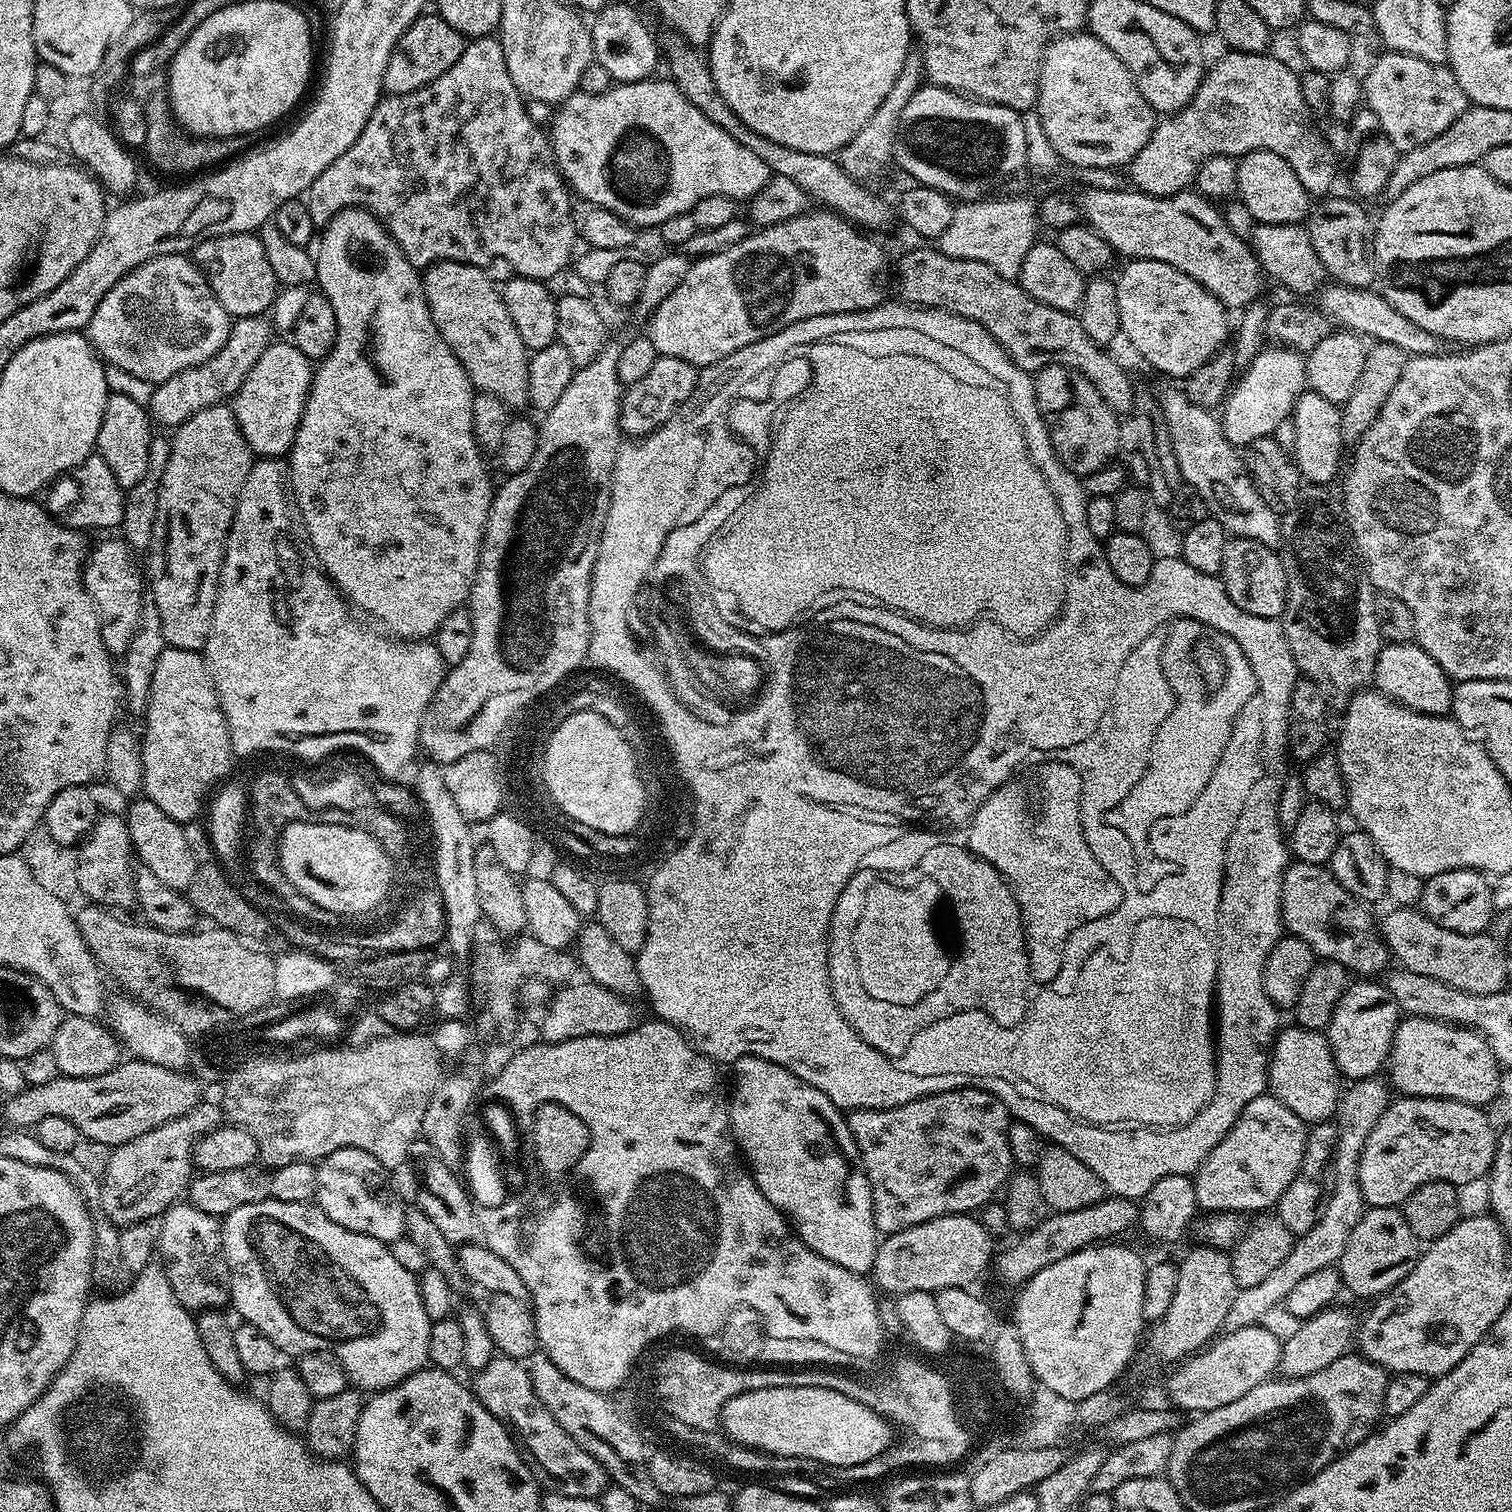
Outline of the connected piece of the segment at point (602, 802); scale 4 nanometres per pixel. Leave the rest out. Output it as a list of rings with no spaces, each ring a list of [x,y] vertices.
[[[579,710],[559,721],[544,745],[542,769],[545,785],[557,807],[577,824],[594,826],[594,830],[602,830],[602,834],[626,836],[624,828],[635,826],[644,801],[644,784],[640,780],[637,759],[637,753],[632,751],[630,742],[615,724],[593,712]]]

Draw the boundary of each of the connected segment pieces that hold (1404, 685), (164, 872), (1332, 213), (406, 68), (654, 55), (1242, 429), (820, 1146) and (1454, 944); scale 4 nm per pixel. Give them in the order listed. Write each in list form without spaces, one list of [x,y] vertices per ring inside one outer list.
[[[1385,643],[1381,647],[1376,663],[1374,688],[1383,696],[1397,700],[1399,704],[1404,704],[1415,712],[1431,716],[1448,716],[1452,710],[1453,687],[1453,681],[1442,670],[1442,666],[1438,666],[1438,662],[1434,662],[1434,658],[1430,658],[1430,654],[1426,654],[1426,650],[1422,650],[1419,644]]]
[[[136,798],[126,811],[128,828],[132,832],[132,847],[139,863],[154,874],[166,886],[174,890],[187,893],[189,886],[194,882],[194,874],[198,867],[198,859],[192,853],[192,844],[188,841],[188,836],[184,833],[185,825],[179,820],[170,818],[154,806],[147,798]]]
[[[1335,196],[1321,199],[1317,203],[1320,205],[1311,209],[1306,221],[1314,254],[1318,254],[1325,273],[1335,283],[1345,284],[1347,288],[1372,288],[1376,284],[1373,217],[1368,217],[1363,206],[1355,204],[1360,203],[1355,199],[1352,201],[1344,196]]]
[[[422,14],[404,31],[398,46],[394,46],[394,54],[390,54],[390,62],[386,62],[386,74],[384,75],[384,92],[389,96],[398,94],[410,94],[430,82],[434,78],[442,78],[458,58],[462,58],[462,50],[466,43],[466,37],[450,22],[446,22],[439,14]]]
[[[610,2],[591,17],[592,55],[595,63],[601,64],[611,74],[613,81],[621,84],[649,79],[662,60],[657,37],[652,37],[648,24],[628,4]]]
[[[1265,346],[1254,362],[1239,373],[1238,379],[1228,389],[1218,416],[1226,438],[1237,449],[1247,449],[1254,438],[1273,435],[1278,424],[1291,417],[1296,399],[1308,383],[1304,361],[1305,357],[1292,348]]]
[[[743,1056],[734,1065],[736,1089],[731,1089],[728,1113],[732,1138],[750,1169],[758,1190],[783,1212],[795,1235],[814,1254],[851,1272],[871,1273],[878,1233],[872,1209],[872,1187],[863,1168],[857,1143],[848,1129],[845,1113],[822,1090],[802,1082],[789,1068],[757,1056]]]
[[[1393,907],[1391,911],[1384,921],[1379,921],[1378,927],[1384,945],[1399,967],[1414,974],[1426,974],[1470,994],[1498,994],[1509,987],[1506,953],[1490,934],[1479,932],[1471,936],[1446,930],[1416,908]]]

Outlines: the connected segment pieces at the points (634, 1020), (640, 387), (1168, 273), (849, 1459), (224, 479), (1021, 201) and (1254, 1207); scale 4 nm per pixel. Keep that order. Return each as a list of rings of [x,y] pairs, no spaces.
[[[591,982],[584,984],[569,983],[561,987],[560,993],[553,995],[547,1001],[548,1013],[540,1024],[541,1041],[557,1044],[570,1038],[583,1036],[617,1036],[638,1027],[642,1022],[642,1015],[632,1005],[633,1001],[627,996],[619,996],[616,992],[606,990],[606,986],[598,986]]]
[[[657,355],[654,366],[638,382],[627,385],[620,398],[620,430],[625,437],[639,438],[658,430],[680,405],[694,394],[698,369],[682,358]]]
[[[1128,260],[1120,276],[1115,277],[1118,290],[1118,310],[1120,311],[1120,330],[1123,339],[1132,343],[1132,348],[1152,368],[1157,368],[1164,376],[1186,378],[1198,366],[1202,366],[1212,355],[1225,347],[1230,336],[1229,313],[1214,294],[1207,292],[1194,278],[1182,274],[1166,262],[1153,260]]]
[[[778,1386],[738,1394],[730,1398],[721,1410],[719,1427],[733,1440],[733,1445],[771,1456],[812,1459],[821,1466],[838,1468],[858,1467],[879,1461],[894,1444],[893,1425],[874,1409],[866,1407],[860,1400],[846,1398],[846,1394],[838,1394],[838,1390],[822,1390],[818,1386]]]
[[[227,403],[210,406],[182,422],[175,429],[171,442],[170,462],[166,462],[166,470],[160,479],[154,534],[146,549],[146,580],[150,585],[151,603],[158,610],[163,643],[169,648],[200,652],[210,638],[228,532],[232,528],[236,503],[246,482],[246,474],[250,474],[254,463],[254,453],[248,449],[246,438],[242,438],[236,416]]]
[[[1000,196],[997,200],[985,198],[957,203],[950,226],[942,230],[938,247],[950,258],[966,258],[974,262],[986,262],[998,274],[1008,280],[1016,280],[1020,274],[1022,258],[1038,243],[1038,204],[1024,196]]]
[[[1265,1094],[1254,1098],[1242,1114],[1238,1114],[1238,1122],[1210,1150],[1210,1154],[1202,1162],[1202,1166],[1194,1173],[1196,1182],[1196,1202],[1205,1213],[1210,1212],[1242,1212],[1245,1214],[1260,1214],[1271,1209],[1286,1194],[1286,1186],[1294,1182],[1298,1170],[1302,1166],[1302,1158],[1306,1154],[1306,1138],[1309,1125],[1304,1123],[1290,1106],[1278,1102],[1278,1098],[1271,1094]]]

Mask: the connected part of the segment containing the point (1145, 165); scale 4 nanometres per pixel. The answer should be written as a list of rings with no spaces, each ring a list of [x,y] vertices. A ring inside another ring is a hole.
[[[1225,51],[1225,56],[1216,65],[1205,71],[1194,98],[1180,112],[1173,112],[1161,119],[1151,138],[1138,150],[1138,154],[1127,165],[1126,172],[1132,179],[1131,187],[1151,196],[1173,196],[1185,191],[1195,181],[1198,170],[1206,158],[1231,156],[1239,158],[1251,152],[1269,152],[1286,158],[1298,174],[1298,182],[1306,186],[1309,197],[1324,198],[1336,184],[1336,152],[1328,140],[1316,129],[1313,113],[1302,98],[1300,76],[1288,64],[1275,60],[1272,54],[1263,52]]]

